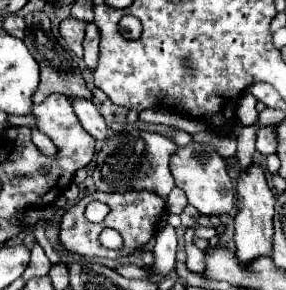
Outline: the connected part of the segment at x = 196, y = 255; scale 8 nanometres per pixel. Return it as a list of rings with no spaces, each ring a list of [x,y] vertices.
[[[189,228],[185,232],[185,252],[187,252],[187,268],[195,274],[201,274],[201,270],[205,270],[205,260],[203,260],[203,250],[199,250],[193,244],[193,236],[195,232]]]

